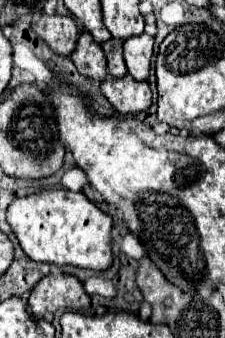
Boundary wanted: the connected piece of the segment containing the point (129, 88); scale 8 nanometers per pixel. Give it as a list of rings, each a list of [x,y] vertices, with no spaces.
[[[132,75],[108,77],[102,83],[102,93],[120,115],[136,115],[152,105],[148,81],[136,81]]]

